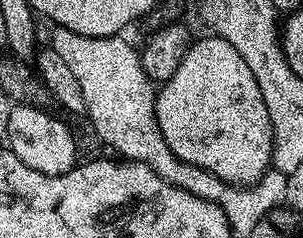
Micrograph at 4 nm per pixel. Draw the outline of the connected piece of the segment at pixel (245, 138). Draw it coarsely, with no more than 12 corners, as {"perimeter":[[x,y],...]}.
{"perimeter":[[194,40],[155,97],[165,145],[227,184],[272,166],[241,53]]}

